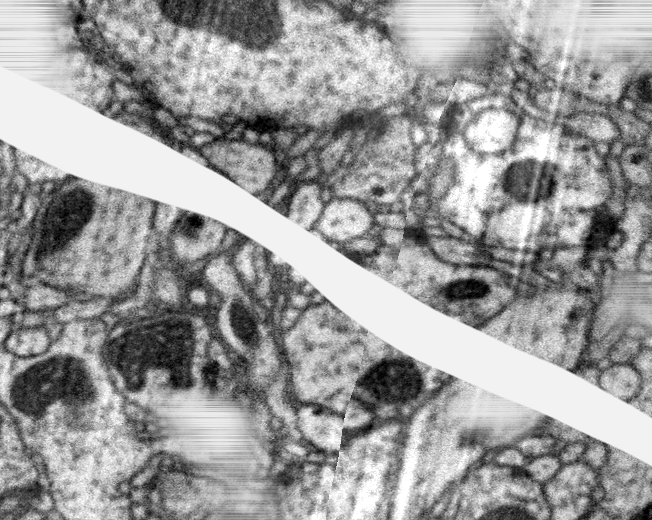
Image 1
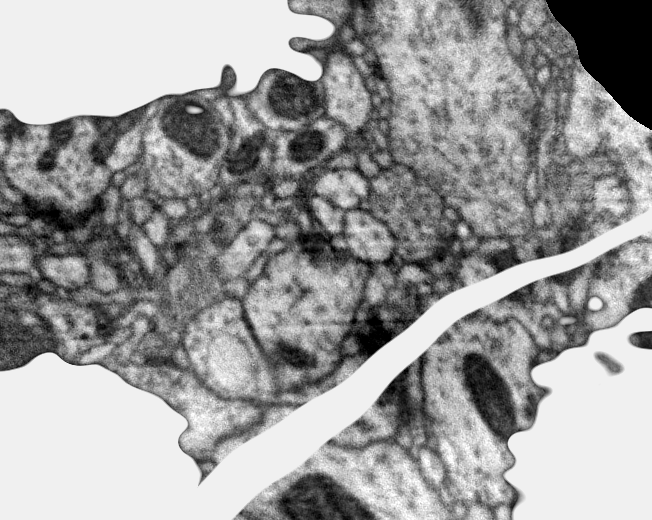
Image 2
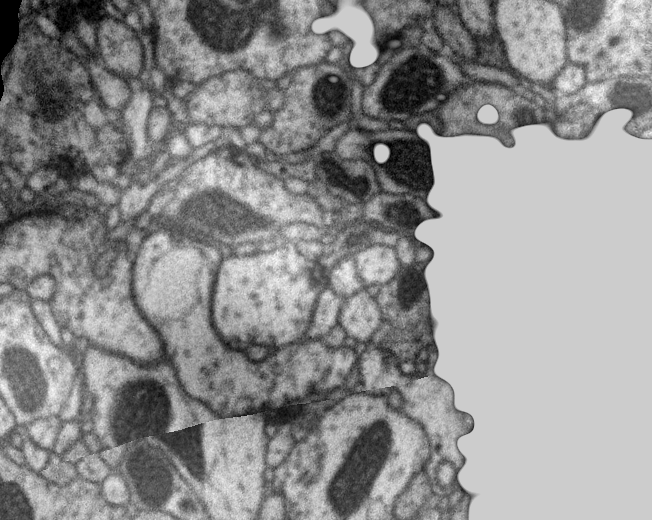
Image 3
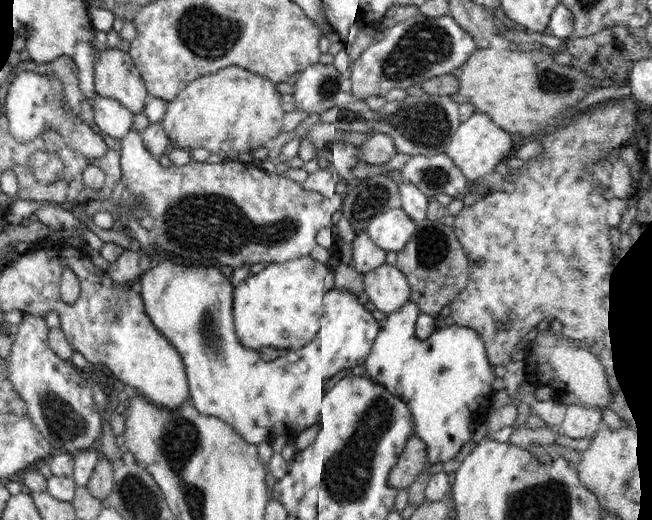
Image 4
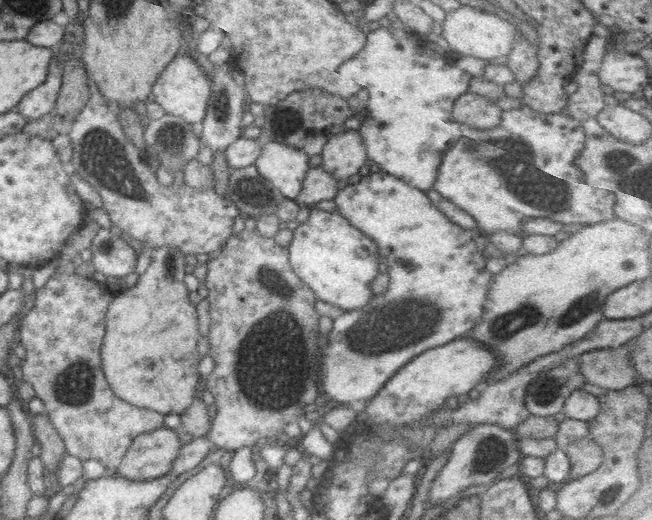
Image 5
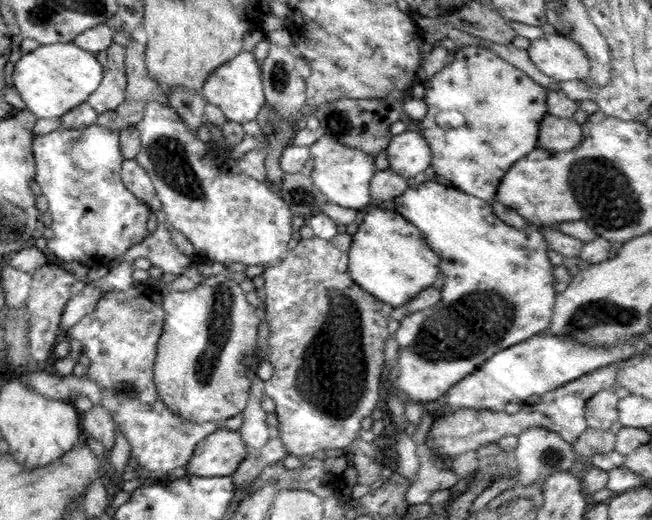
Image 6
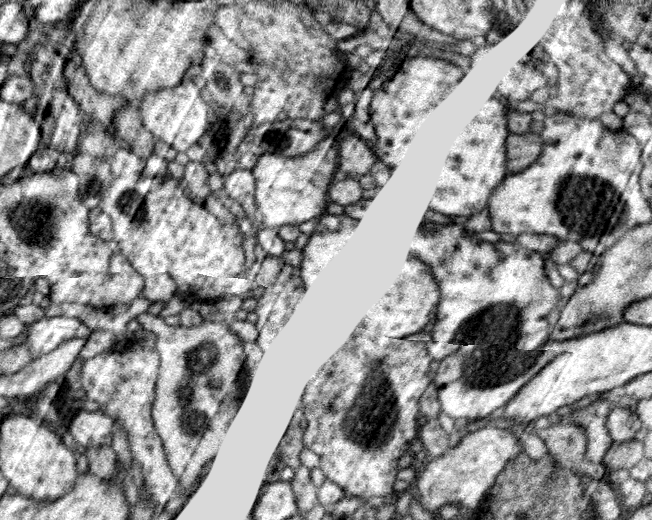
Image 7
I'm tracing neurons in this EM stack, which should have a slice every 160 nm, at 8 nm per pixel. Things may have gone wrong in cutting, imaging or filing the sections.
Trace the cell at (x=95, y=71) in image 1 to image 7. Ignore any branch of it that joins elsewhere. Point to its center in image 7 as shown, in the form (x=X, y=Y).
(x=0, y=136)

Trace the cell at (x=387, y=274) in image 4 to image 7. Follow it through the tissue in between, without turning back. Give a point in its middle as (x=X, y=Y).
(x=356, y=157)

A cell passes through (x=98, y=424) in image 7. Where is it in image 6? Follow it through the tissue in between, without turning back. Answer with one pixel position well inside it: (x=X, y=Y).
(x=56, y=388)

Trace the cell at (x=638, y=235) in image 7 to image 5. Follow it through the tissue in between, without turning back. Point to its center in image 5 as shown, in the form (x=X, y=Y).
(x=538, y=304)

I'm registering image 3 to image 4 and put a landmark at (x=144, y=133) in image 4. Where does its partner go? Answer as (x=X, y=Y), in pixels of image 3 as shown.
(x=147, y=113)

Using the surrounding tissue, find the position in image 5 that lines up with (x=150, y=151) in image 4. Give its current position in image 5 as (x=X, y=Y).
(x=206, y=421)

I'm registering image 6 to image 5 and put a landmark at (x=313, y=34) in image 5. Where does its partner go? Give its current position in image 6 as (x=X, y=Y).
(x=402, y=53)

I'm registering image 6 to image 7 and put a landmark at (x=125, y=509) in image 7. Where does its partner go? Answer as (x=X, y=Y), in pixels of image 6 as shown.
(x=116, y=467)

